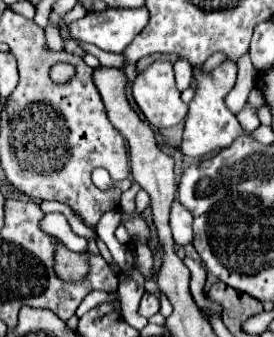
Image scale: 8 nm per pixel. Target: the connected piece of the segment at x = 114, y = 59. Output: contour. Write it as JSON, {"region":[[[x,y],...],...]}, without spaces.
{"region":[[[82,45],[82,47],[84,47],[88,53],[96,55],[96,57],[98,57],[98,61],[100,61],[104,67],[118,67],[118,69],[122,69],[122,67],[124,67],[124,59],[120,59],[120,55],[106,53],[106,51],[98,49],[98,47],[88,47],[88,45]]]}

